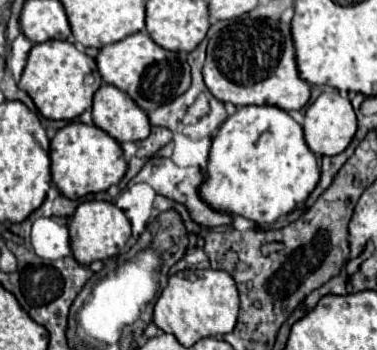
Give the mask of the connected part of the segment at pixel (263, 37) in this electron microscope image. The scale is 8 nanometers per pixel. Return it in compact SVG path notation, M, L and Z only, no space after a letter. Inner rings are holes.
M233 20L219 34L209 38L203 78L211 94L235 106L277 106L281 110L301 110L311 96L311 88L299 78L295 48L289 24L275 20Z

